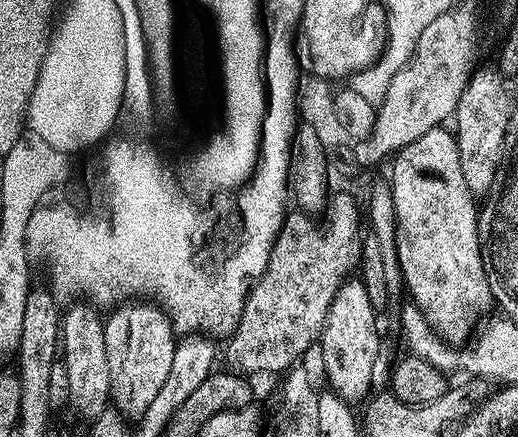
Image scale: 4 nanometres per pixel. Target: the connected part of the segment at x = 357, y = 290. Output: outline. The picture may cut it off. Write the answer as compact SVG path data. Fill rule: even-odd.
M349 278L344 281L338 294L334 294L334 302L330 302L330 310L326 314L324 329L318 341L320 360L324 363L324 376L328 379L327 387L351 406L367 401L373 391L376 359L380 356L380 332L376 329L376 312L363 282L358 278Z

